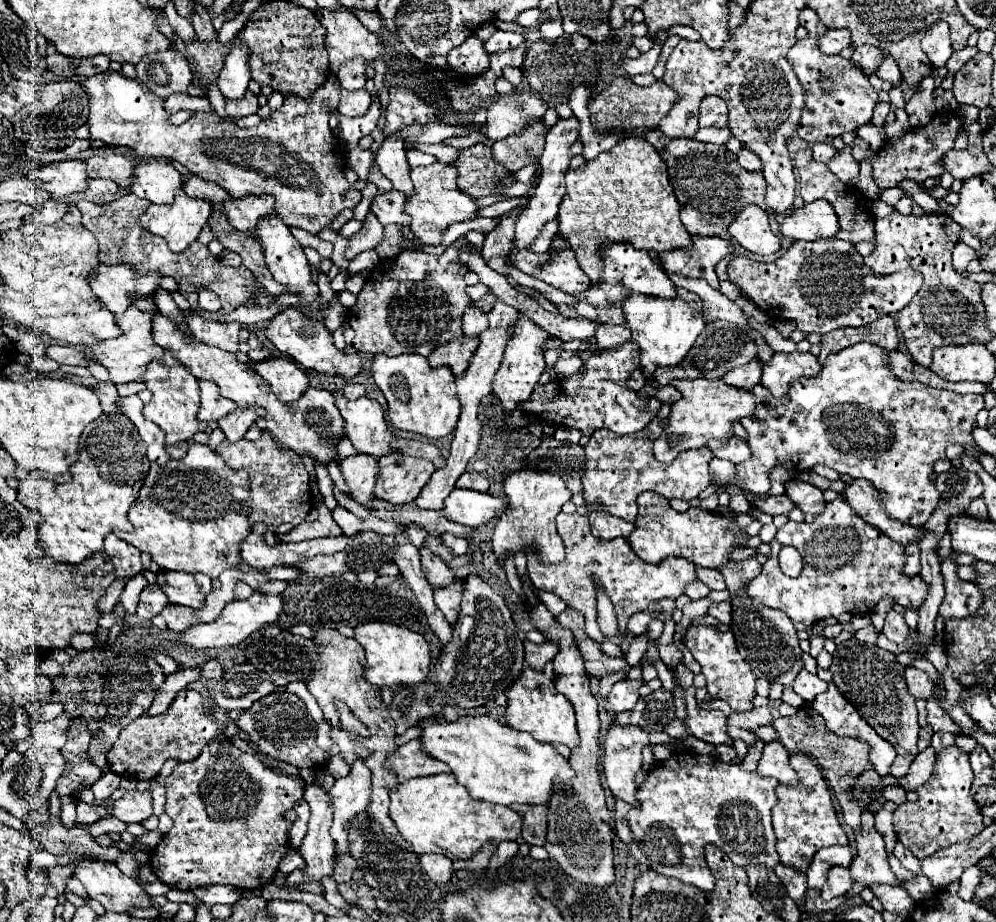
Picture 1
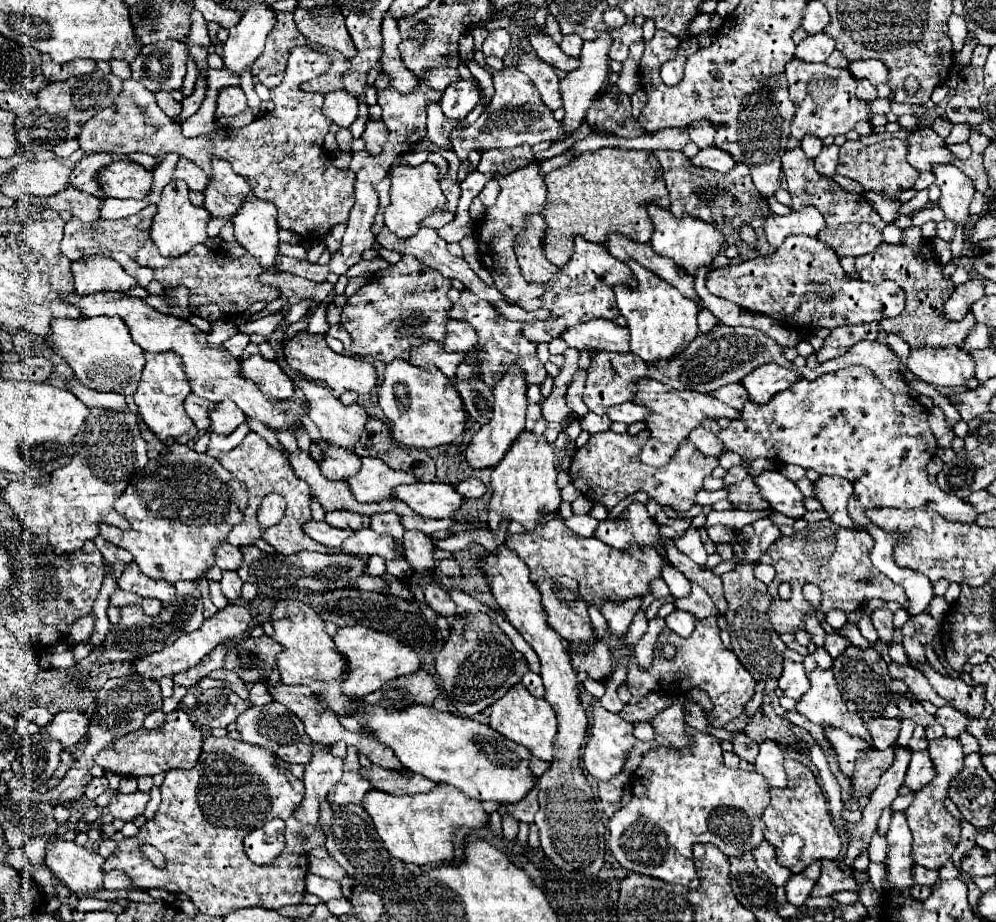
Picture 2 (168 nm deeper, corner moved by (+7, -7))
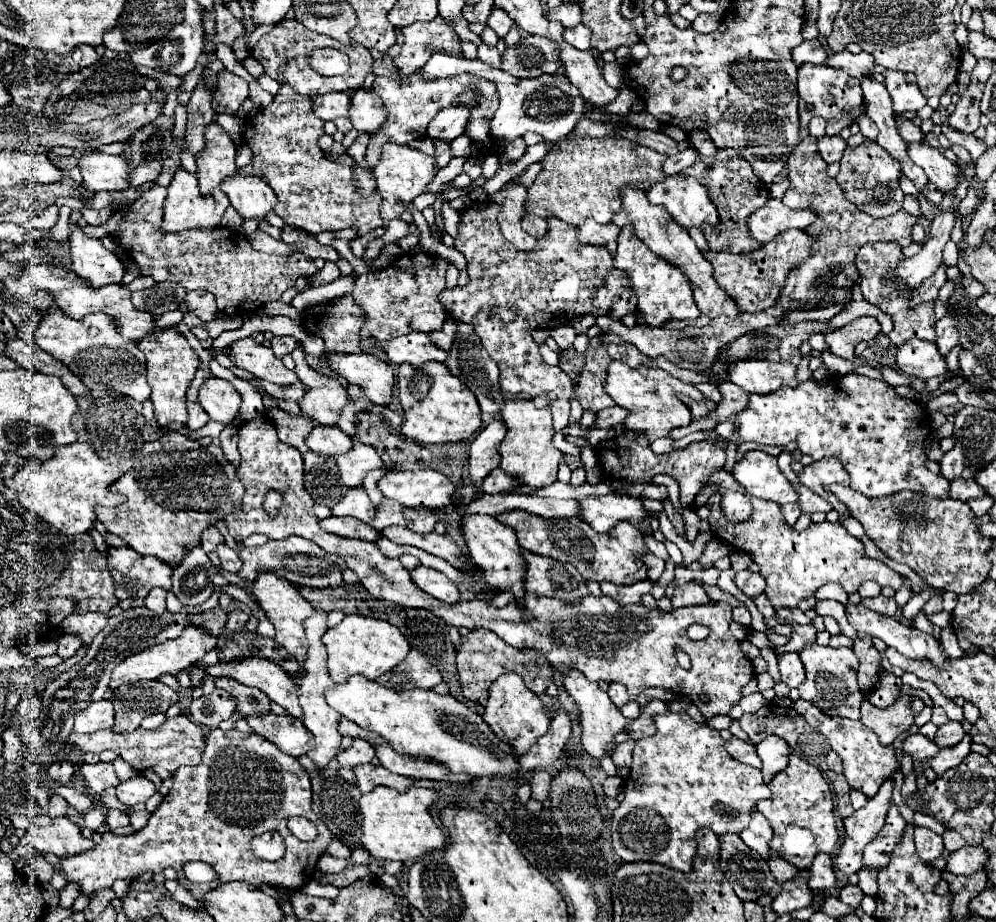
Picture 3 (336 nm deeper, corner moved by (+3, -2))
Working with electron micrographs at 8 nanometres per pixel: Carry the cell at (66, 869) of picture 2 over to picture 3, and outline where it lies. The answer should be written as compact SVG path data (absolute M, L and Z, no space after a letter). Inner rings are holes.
M64 816L52 820L52 826L44 830L30 826L26 834L20 838L20 844L36 848L40 852L50 852L60 860L68 856L76 856L78 852L92 850L96 846L94 840L86 840L80 834L80 828Z

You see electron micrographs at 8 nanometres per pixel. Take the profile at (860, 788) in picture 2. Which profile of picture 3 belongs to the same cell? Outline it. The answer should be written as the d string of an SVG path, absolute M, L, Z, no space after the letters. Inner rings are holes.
M910 734L902 742L902 750L904 750L904 754L908 754L912 758L912 762L922 762L926 758L932 758L940 748L922 734Z

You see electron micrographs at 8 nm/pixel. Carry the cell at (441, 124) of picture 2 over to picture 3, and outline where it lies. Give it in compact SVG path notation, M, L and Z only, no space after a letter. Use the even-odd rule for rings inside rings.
M434 140L436 146L436 168L444 168L450 160L452 160L452 150L450 150L450 142L442 142L442 140Z

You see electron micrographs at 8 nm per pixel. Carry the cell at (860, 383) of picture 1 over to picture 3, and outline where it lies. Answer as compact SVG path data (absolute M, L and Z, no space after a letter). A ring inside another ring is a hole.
M848 372L824 382L814 378L796 388L782 386L770 394L750 394L746 410L718 424L716 434L728 442L762 442L784 446L796 442L802 454L814 460L838 458L850 474L850 488L868 498L912 490L928 498L950 498L950 482L926 468L928 412L918 400L902 398L880 378Z

